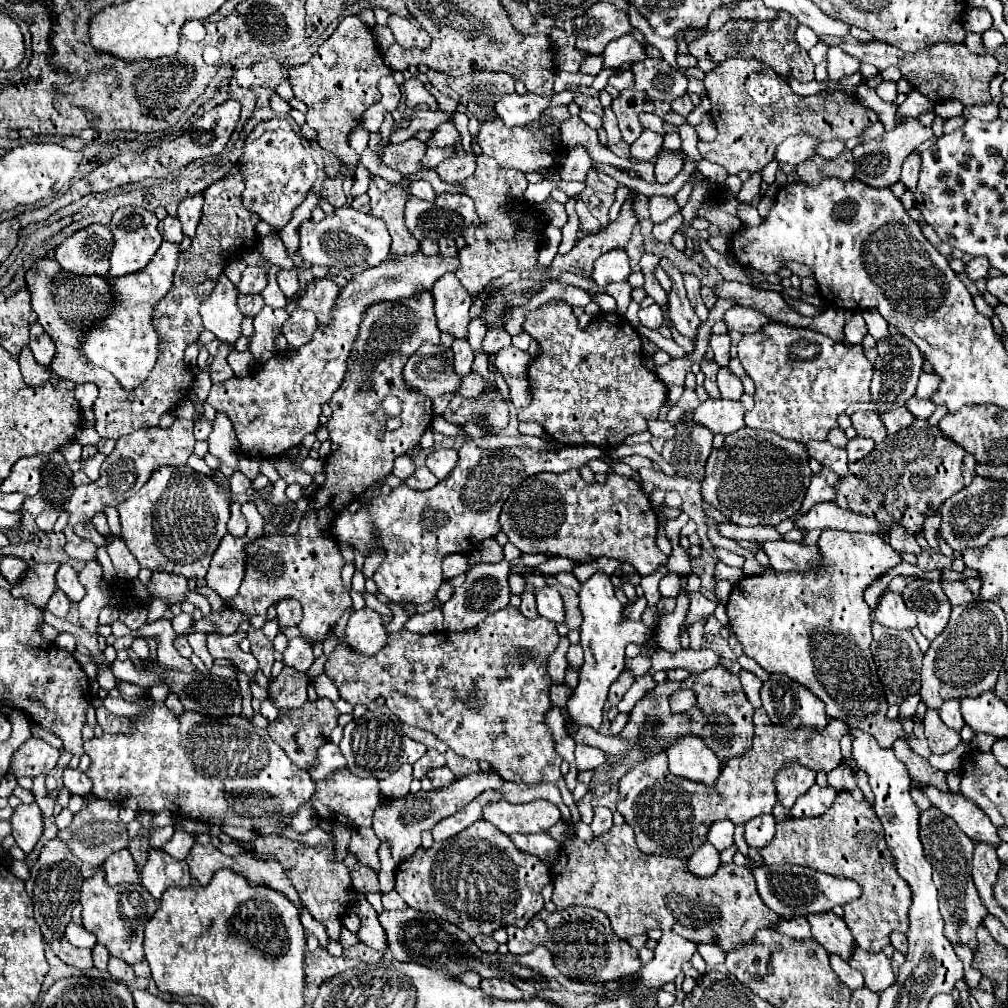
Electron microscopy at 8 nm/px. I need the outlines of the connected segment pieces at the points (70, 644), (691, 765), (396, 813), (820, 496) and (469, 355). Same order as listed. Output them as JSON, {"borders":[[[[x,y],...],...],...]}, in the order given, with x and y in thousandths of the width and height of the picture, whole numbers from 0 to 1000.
{"borders":[[[[60,628],[53,639],[68,648],[72,648],[74,645],[74,633],[68,628]]],[[[678,730],[664,744],[664,764],[670,770],[709,780],[715,768],[715,756],[711,750],[693,734],[693,730]]],[[[467,768],[461,772],[455,772],[451,778],[439,782],[439,784],[418,784],[414,788],[406,788],[402,792],[396,794],[388,794],[382,798],[376,798],[376,802],[370,808],[370,823],[374,827],[374,831],[378,835],[384,835],[388,841],[388,849],[392,853],[392,857],[398,857],[400,853],[408,851],[412,847],[412,843],[418,839],[418,825],[420,823],[428,823],[436,813],[447,810],[453,806],[453,802],[459,802],[461,798],[465,798],[467,794],[471,794],[475,788],[479,788],[481,784],[493,784],[499,778],[497,772],[489,768]]],[[[816,464],[813,470],[807,470],[801,490],[799,490],[799,496],[797,496],[797,502],[795,502],[795,508],[801,508],[801,504],[805,504],[807,500],[826,496],[830,478],[832,476],[830,476],[828,468],[824,468],[822,464]]],[[[451,337],[449,339],[449,367],[453,373],[463,373],[467,369],[467,359],[469,359],[469,347],[463,337]]]]}

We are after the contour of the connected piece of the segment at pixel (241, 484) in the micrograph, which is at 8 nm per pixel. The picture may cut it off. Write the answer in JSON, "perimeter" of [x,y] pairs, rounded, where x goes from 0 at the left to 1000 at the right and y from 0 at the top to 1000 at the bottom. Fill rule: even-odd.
{"perimeter":[[[231,470],[227,474],[227,480],[229,480],[231,490],[243,490],[247,486],[247,482],[249,482],[249,476],[243,470]]]}

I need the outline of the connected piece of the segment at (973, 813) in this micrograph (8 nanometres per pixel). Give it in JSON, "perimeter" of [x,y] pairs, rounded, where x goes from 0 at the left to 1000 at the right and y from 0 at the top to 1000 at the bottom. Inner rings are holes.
{"perimeter":[[[918,782],[916,786],[936,808],[945,812],[965,835],[975,835],[985,841],[991,839],[993,831],[987,825],[987,819],[983,817],[983,813],[979,813],[979,810],[975,810],[975,806],[967,802],[967,798],[959,796],[959,792],[953,786],[938,788],[938,786],[932,786],[930,782]]]}

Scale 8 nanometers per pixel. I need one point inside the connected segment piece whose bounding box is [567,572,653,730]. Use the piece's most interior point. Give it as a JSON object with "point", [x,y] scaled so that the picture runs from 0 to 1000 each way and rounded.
{"point":[600,627]}

